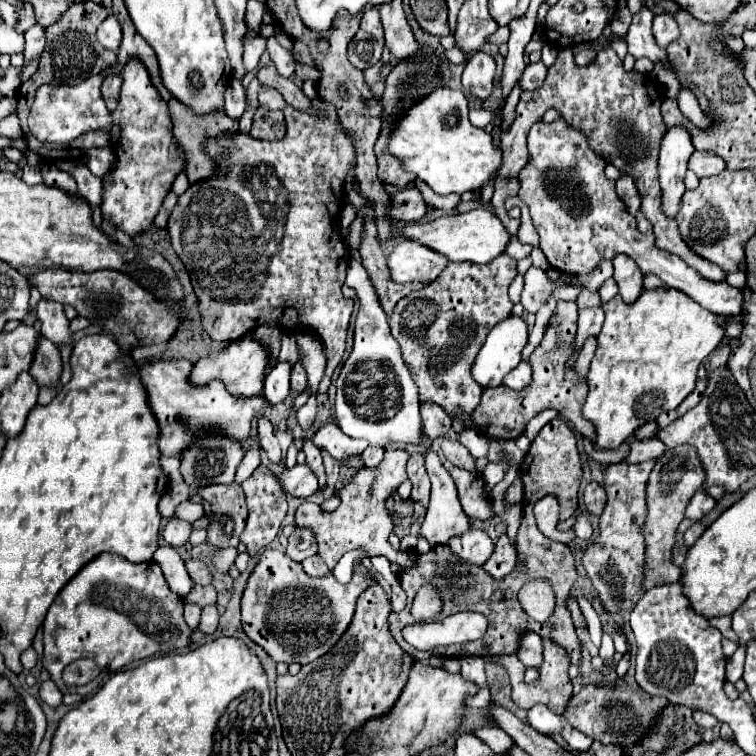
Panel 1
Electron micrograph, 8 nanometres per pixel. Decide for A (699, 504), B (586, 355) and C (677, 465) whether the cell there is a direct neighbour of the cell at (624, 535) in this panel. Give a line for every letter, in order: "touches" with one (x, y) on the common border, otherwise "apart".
A: apart
B: apart
C: touches (642, 525)

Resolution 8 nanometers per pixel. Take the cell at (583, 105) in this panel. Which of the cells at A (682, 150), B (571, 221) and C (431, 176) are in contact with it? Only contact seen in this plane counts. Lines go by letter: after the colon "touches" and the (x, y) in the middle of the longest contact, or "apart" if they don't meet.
A: touches (657, 179)
B: touches (684, 261)
C: touches (501, 161)

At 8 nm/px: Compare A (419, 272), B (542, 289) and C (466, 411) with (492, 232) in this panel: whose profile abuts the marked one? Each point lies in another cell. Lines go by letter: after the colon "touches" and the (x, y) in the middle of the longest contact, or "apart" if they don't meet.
A: touches (425, 247)
B: apart
C: touches (475, 263)

